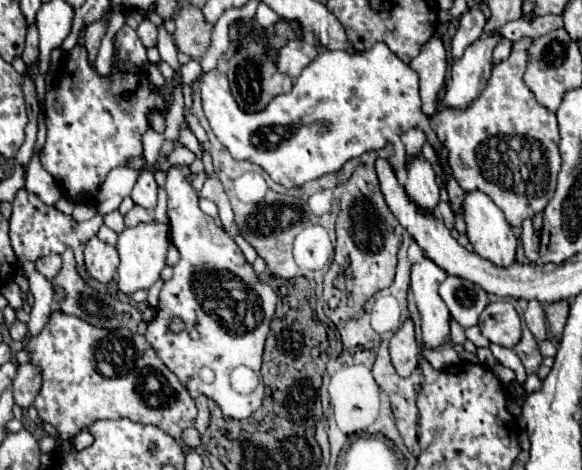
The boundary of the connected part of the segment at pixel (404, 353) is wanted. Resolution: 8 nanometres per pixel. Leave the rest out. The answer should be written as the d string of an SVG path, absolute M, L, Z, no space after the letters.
M406 320L402 328L390 338L390 360L398 376L410 376L418 366L418 344L414 338L414 324Z

